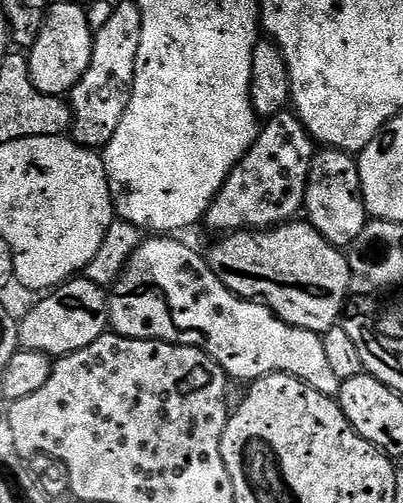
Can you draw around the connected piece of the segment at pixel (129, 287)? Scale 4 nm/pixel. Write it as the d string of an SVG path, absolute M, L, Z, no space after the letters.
M153 235L142 241L122 270L121 276L108 290L109 324L112 332L121 337L144 341L166 341L172 345L186 345L202 349L225 373L226 378L252 383L269 373L286 373L315 387L323 395L336 398L341 381L331 371L323 351L322 334L312 333L289 325L279 319L266 305L244 301L235 295L211 271L208 260L189 245L169 235Z

